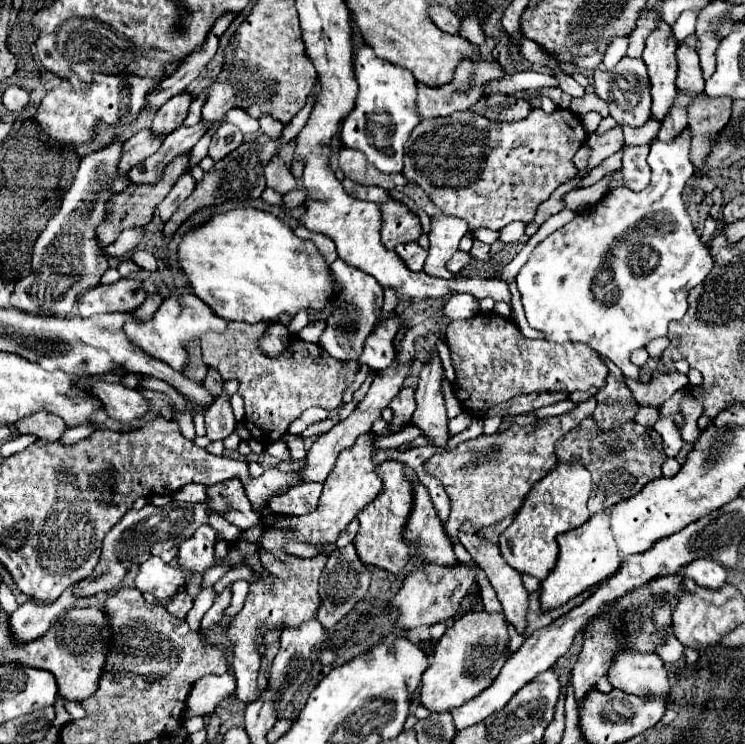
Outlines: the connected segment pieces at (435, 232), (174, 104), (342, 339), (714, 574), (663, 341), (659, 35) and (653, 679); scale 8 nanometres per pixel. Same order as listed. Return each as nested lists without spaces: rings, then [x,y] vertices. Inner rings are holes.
[[[433,206],[431,232],[429,232],[429,256],[425,262],[425,274],[435,278],[452,279],[455,274],[447,270],[449,258],[457,252],[461,236],[469,230],[467,222],[461,218],[453,218],[443,214]]]
[[[187,92],[175,94],[171,96],[155,114],[151,128],[161,132],[161,134],[169,134],[171,128],[179,128],[181,120],[185,120],[185,114],[191,106],[191,96]]]
[[[335,260],[331,264],[331,274],[335,282],[339,284],[339,302],[329,304],[329,316],[327,316],[327,328],[321,334],[321,348],[329,352],[333,358],[341,360],[357,360],[363,350],[363,342],[367,334],[375,328],[377,318],[383,310],[383,288],[377,286],[377,280],[373,280],[369,274],[357,270],[355,266],[347,266],[345,262]]]
[[[697,558],[697,560],[689,562],[687,566],[683,566],[681,572],[687,574],[689,578],[693,578],[699,586],[713,588],[713,590],[723,586],[727,580],[725,568],[719,562],[713,562],[711,558]]]
[[[660,337],[651,340],[647,346],[645,346],[645,350],[649,352],[649,356],[661,356],[661,352],[663,352],[667,346],[669,346],[669,339],[667,337]]]
[[[659,20],[655,30],[649,34],[643,60],[649,70],[651,80],[651,94],[653,94],[653,118],[663,120],[669,112],[669,106],[673,104],[673,98],[677,94],[675,78],[677,78],[677,40],[673,36],[673,30],[667,22]]]
[[[619,652],[607,676],[615,688],[627,694],[635,694],[641,698],[647,698],[651,694],[671,700],[669,676],[657,654]]]

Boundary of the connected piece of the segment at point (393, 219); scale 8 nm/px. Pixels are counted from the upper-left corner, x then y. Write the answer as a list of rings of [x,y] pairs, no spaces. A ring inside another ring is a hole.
[[[387,202],[381,206],[383,210],[383,242],[389,250],[397,244],[417,240],[421,234],[419,220],[405,210],[405,206],[397,206],[397,202]]]

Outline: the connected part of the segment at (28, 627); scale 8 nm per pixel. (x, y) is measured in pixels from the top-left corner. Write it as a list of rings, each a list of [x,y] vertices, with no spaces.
[[[75,582],[73,586],[69,586],[53,604],[35,604],[35,602],[27,602],[21,604],[13,614],[11,614],[11,630],[13,636],[19,642],[29,642],[33,638],[39,638],[41,634],[45,634],[51,624],[65,612],[71,608],[71,604],[75,604],[79,600],[79,594],[75,594],[79,582]]]

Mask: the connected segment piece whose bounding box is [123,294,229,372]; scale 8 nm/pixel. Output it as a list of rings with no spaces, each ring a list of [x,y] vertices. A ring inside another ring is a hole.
[[[171,294],[163,300],[163,304],[157,308],[157,312],[149,320],[137,318],[133,312],[129,312],[129,320],[123,324],[123,332],[127,334],[131,344],[137,344],[145,354],[169,364],[173,370],[183,372],[187,364],[187,342],[201,338],[207,332],[225,332],[229,326],[227,318],[221,318],[211,312],[211,308],[201,302],[193,294]]]

